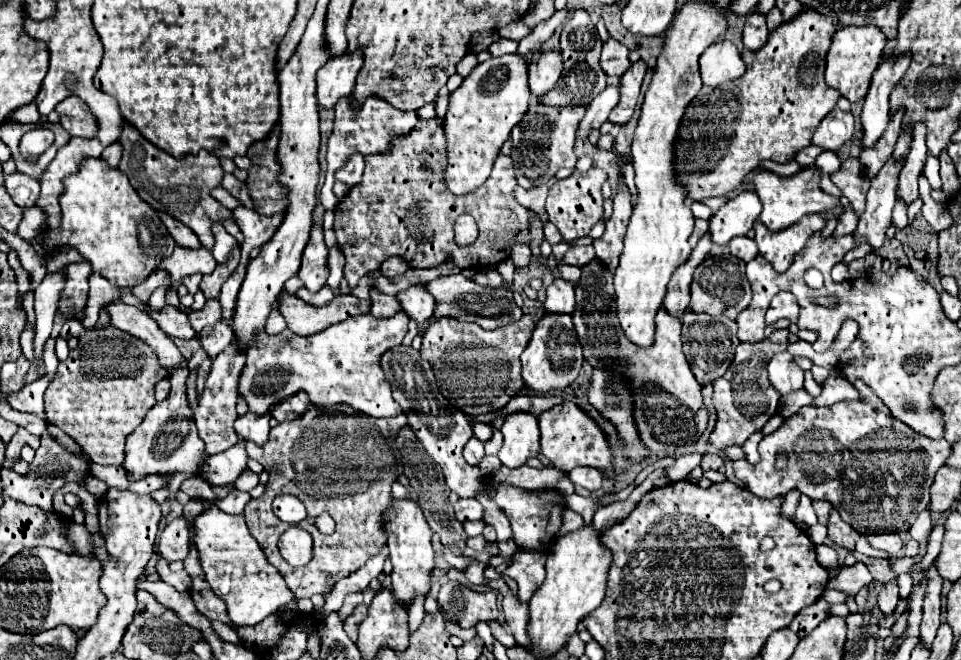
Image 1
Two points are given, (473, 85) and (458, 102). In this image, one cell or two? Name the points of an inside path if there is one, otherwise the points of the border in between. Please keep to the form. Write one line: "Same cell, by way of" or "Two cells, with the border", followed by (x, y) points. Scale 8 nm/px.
Same cell, by way of (465, 93)

